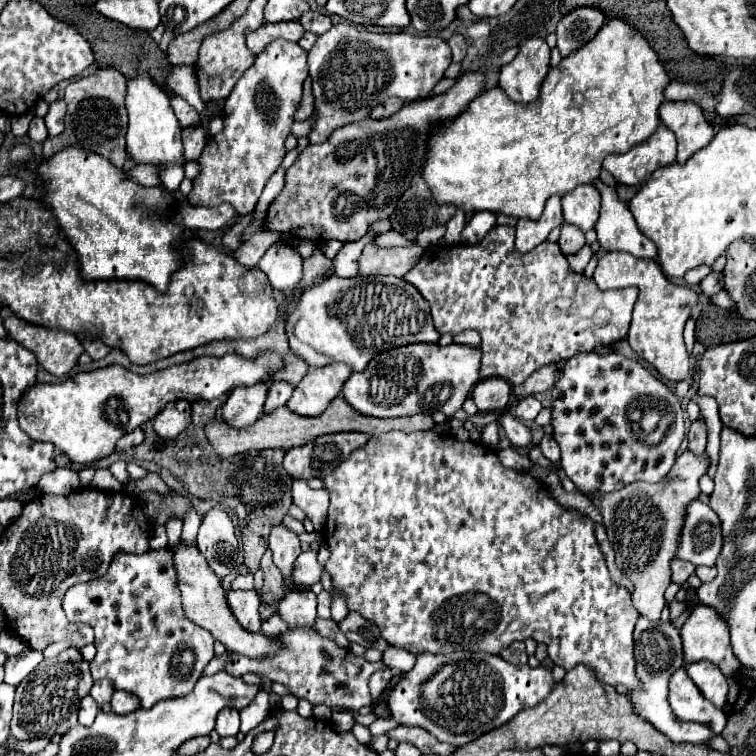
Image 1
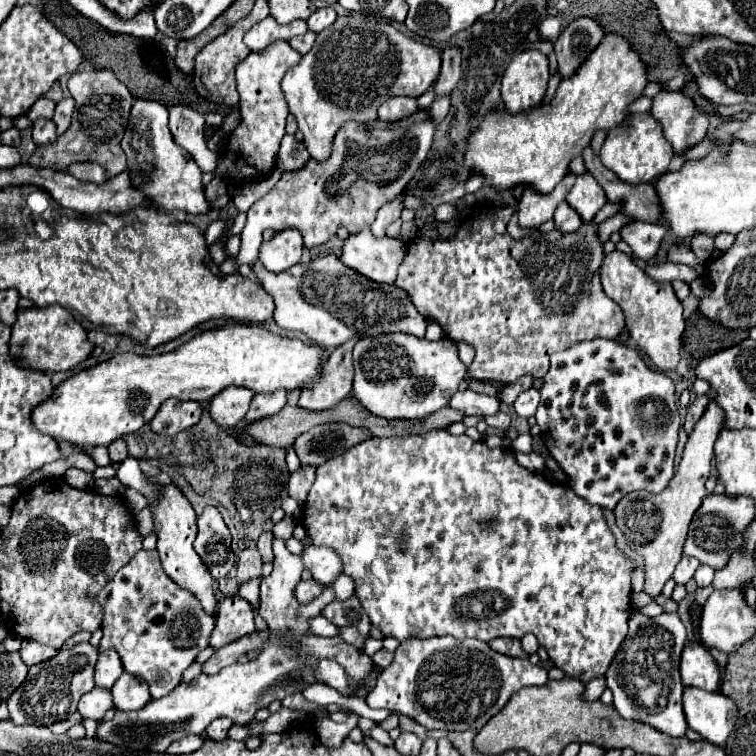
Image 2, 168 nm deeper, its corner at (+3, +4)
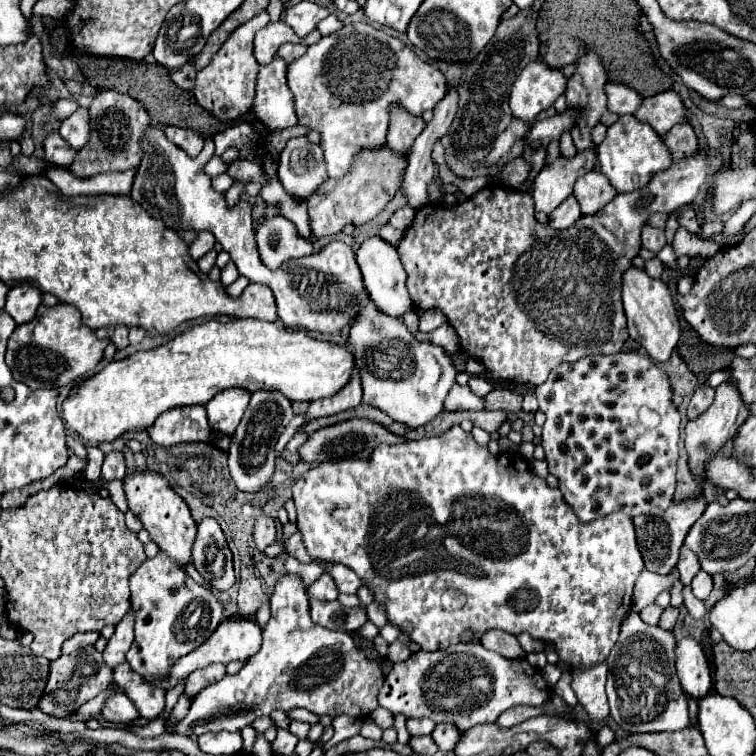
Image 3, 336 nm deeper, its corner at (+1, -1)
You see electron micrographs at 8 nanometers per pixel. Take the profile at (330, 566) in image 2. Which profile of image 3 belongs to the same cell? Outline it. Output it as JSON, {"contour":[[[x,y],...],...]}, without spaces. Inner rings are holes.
{"contour":[[[337,563],[331,565],[329,575],[335,579],[339,593],[355,593],[363,585],[361,579],[351,569],[347,569],[345,565],[337,565]]]}

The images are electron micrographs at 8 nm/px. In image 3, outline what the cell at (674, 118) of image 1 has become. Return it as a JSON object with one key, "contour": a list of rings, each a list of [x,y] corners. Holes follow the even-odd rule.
{"contour":[[[665,91],[653,97],[643,99],[641,107],[635,111],[635,117],[643,123],[649,123],[661,137],[679,123],[689,123],[685,105],[675,91]]]}

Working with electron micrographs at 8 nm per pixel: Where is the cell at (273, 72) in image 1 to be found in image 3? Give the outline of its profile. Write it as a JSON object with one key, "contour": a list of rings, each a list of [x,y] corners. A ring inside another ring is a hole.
{"contour":[[[275,55],[271,63],[259,65],[253,99],[253,115],[273,133],[297,125],[291,91],[285,83],[287,63]]]}

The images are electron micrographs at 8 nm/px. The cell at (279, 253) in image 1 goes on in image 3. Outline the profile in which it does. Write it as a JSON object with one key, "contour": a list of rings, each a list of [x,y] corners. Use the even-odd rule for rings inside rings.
{"contour":[[[285,217],[263,219],[257,227],[259,255],[269,269],[279,269],[283,263],[313,253],[309,239],[301,237],[295,223]]]}

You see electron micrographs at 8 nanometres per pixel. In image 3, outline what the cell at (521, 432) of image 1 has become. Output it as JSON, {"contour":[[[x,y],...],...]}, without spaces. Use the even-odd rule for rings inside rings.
{"contour":[[[453,385],[445,399],[445,409],[461,411],[461,409],[483,409],[483,399],[477,397],[469,387]]]}

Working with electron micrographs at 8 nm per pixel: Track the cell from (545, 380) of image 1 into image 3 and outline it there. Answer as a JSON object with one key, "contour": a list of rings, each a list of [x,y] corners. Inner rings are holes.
{"contour":[[[493,389],[485,397],[485,409],[491,409],[491,411],[501,409],[501,411],[509,411],[509,413],[519,413],[521,401],[523,401],[523,395],[511,391],[511,389]]]}

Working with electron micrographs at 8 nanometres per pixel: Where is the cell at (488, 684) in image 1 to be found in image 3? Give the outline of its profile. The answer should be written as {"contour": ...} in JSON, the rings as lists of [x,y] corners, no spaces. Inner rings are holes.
{"contour":[[[457,643],[445,651],[417,651],[407,661],[393,665],[391,673],[379,691],[379,707],[391,713],[403,713],[405,717],[427,717],[435,723],[455,723],[459,731],[475,725],[493,723],[503,711],[515,705],[541,707],[551,695],[541,671],[533,669],[525,659],[505,659],[493,651],[487,651],[481,643]]]}

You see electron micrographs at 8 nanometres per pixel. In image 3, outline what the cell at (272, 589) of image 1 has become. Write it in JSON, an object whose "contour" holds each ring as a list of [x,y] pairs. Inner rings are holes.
{"contour":[[[261,515],[255,523],[255,543],[257,543],[257,547],[263,551],[263,547],[275,543],[275,539],[277,539],[277,529],[275,529],[273,519]]]}

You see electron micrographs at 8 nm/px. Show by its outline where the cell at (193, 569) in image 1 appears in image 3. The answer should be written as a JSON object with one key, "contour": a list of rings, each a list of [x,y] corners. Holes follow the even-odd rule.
{"contour":[[[135,471],[125,477],[125,495],[129,509],[141,519],[143,527],[149,531],[151,539],[169,559],[175,559],[181,567],[187,569],[191,561],[191,545],[197,535],[197,523],[191,517],[191,511],[181,495],[177,495],[165,477],[153,471]]]}

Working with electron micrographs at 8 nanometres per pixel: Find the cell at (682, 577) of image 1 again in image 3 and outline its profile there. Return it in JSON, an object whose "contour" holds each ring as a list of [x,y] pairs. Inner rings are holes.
{"contour":[[[687,547],[681,549],[681,559],[679,559],[677,567],[679,567],[679,575],[681,575],[681,583],[683,583],[683,585],[691,585],[693,577],[701,571],[699,559],[697,559]]]}

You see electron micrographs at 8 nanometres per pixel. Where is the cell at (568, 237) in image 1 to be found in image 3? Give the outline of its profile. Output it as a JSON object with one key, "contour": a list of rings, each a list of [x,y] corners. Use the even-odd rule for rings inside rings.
{"contour":[[[567,197],[551,215],[549,215],[549,225],[553,229],[567,229],[571,227],[577,219],[581,217],[581,209],[579,209],[579,203],[575,201],[575,197]]]}

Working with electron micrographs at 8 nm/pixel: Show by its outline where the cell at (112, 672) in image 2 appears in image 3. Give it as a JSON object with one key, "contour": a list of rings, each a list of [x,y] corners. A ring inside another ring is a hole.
{"contour":[[[127,613],[125,619],[115,627],[115,633],[107,641],[107,647],[103,651],[103,661],[107,663],[107,667],[115,669],[119,663],[123,663],[131,643],[133,643],[133,615]]]}

